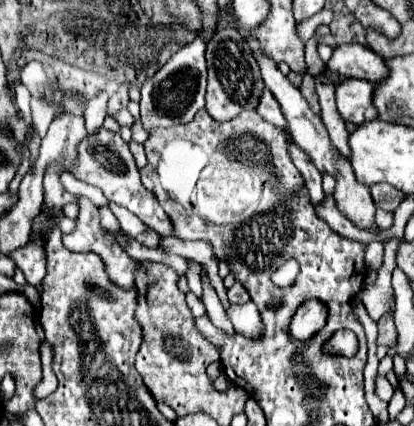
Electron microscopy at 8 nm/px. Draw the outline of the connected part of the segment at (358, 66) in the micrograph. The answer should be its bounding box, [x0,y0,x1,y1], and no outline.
[326,43,388,83]

